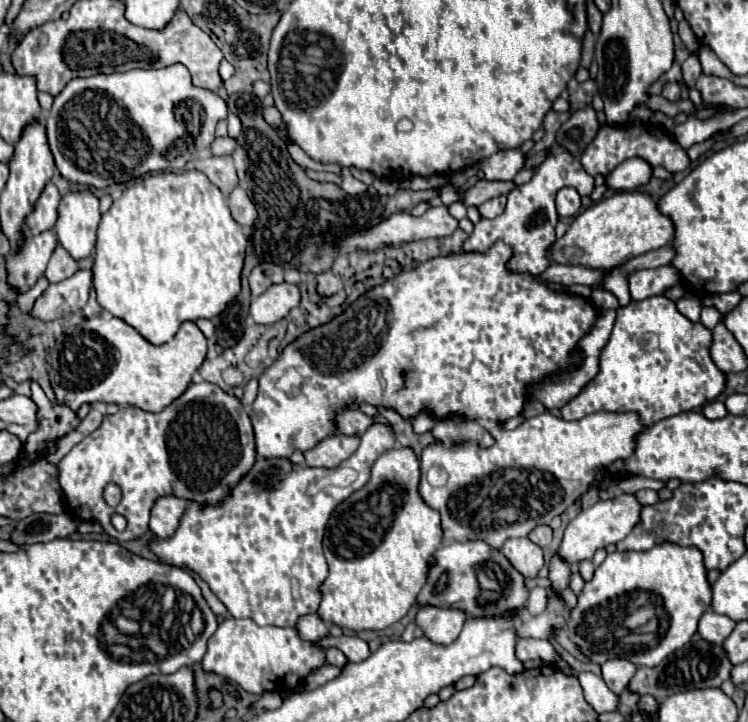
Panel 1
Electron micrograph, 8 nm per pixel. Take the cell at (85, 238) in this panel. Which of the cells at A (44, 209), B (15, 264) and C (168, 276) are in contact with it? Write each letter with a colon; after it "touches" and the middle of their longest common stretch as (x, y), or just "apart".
A: touches (57, 212)
B: touches (56, 236)
C: touches (96, 230)

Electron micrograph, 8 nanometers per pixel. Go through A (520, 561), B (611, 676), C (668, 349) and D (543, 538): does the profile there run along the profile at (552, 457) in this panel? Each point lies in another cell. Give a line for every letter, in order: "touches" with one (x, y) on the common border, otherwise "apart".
A: touches (510, 538)
B: apart
C: touches (604, 411)
D: touches (537, 526)

